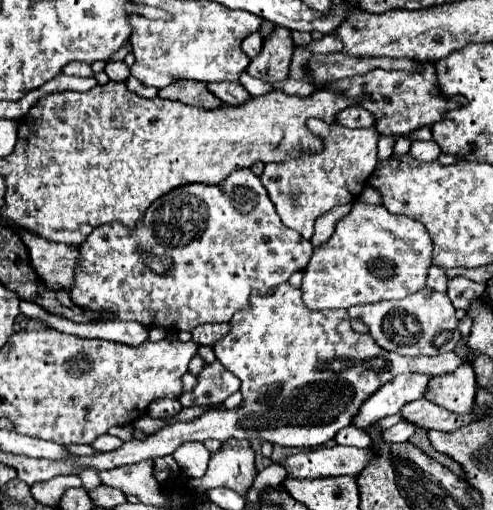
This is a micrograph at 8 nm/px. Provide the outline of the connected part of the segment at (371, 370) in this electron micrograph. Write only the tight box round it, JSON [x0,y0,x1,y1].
[78,285,462,469]

